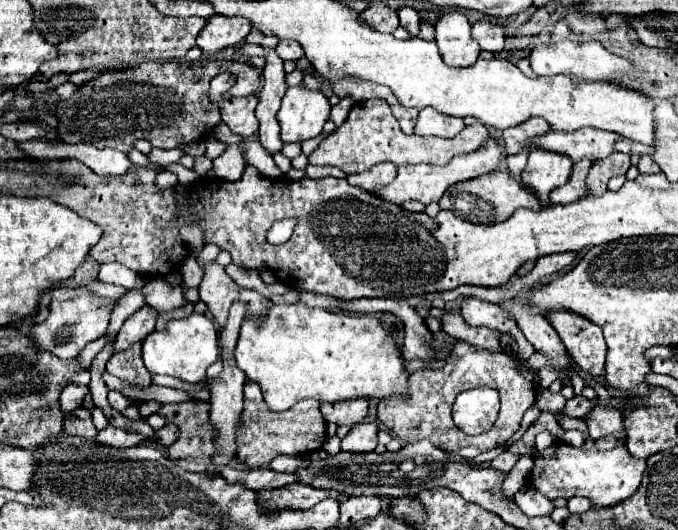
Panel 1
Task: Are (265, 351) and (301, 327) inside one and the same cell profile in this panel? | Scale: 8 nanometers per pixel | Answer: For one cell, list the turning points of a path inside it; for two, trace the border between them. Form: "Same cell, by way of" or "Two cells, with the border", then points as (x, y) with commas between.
Same cell, by way of (284, 335)

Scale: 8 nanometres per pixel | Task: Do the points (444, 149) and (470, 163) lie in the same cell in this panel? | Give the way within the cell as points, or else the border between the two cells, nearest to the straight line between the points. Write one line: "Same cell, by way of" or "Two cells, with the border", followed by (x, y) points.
Two cells, with the border (399, 167), (416, 164), (445, 166), (456, 156), (478, 151), (478, 148), (485, 144), (486, 138), (490, 137), (492, 131)

